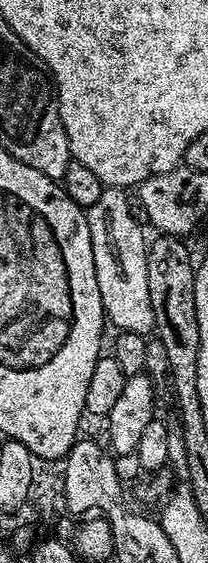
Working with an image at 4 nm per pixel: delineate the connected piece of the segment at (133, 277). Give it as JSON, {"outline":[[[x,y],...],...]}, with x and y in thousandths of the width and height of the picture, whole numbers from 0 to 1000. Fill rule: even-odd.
{"outline":[[[500,332],[486,350],[413,369],[428,421],[447,435],[447,471],[466,485],[466,506],[486,513],[495,558],[510,572],[572,588],[692,593],[697,567],[697,464],[707,442],[688,410],[567,332]]]}

